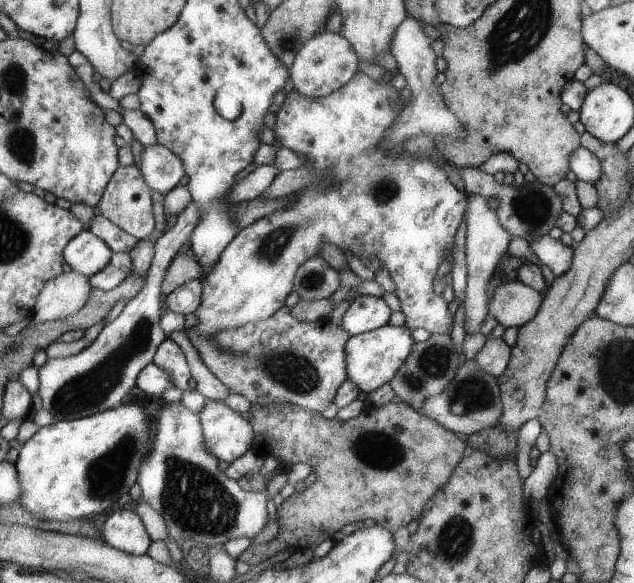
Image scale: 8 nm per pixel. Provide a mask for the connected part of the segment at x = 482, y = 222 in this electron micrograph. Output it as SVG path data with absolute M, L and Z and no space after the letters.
M471 194L467 204L465 223L465 254L466 254L466 287L463 299L464 329L466 334L478 332L479 326L486 316L486 302L488 301L487 282L495 271L494 267L499 256L506 251L511 237L497 222L495 210L487 207L487 199L479 194Z

